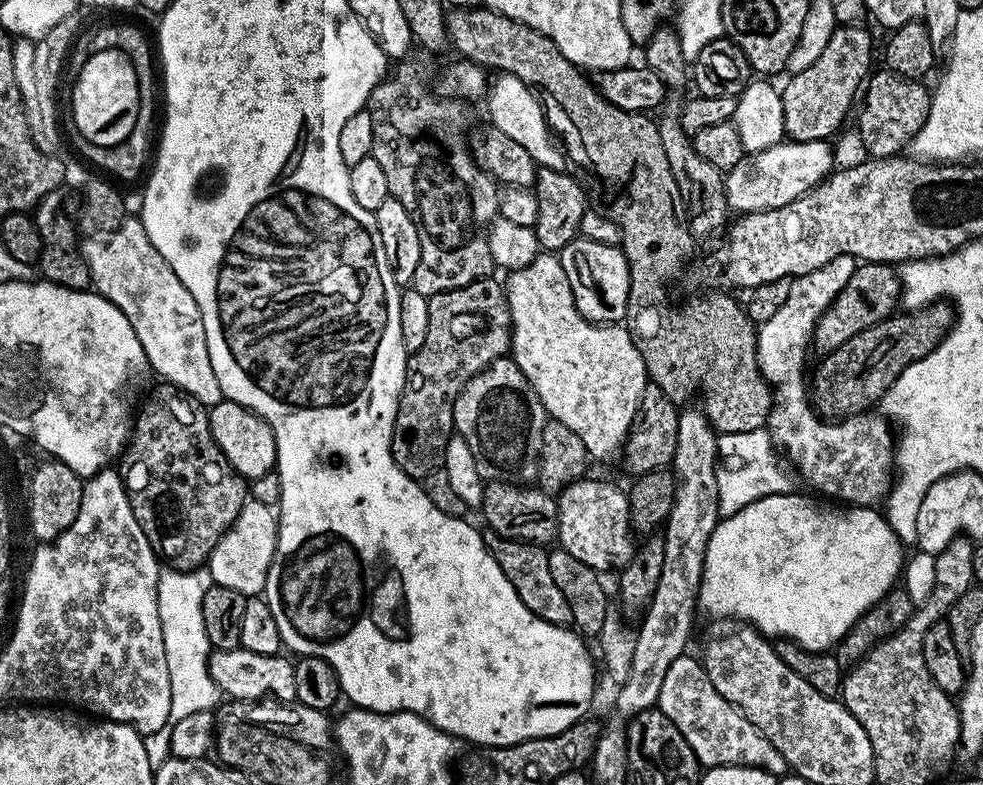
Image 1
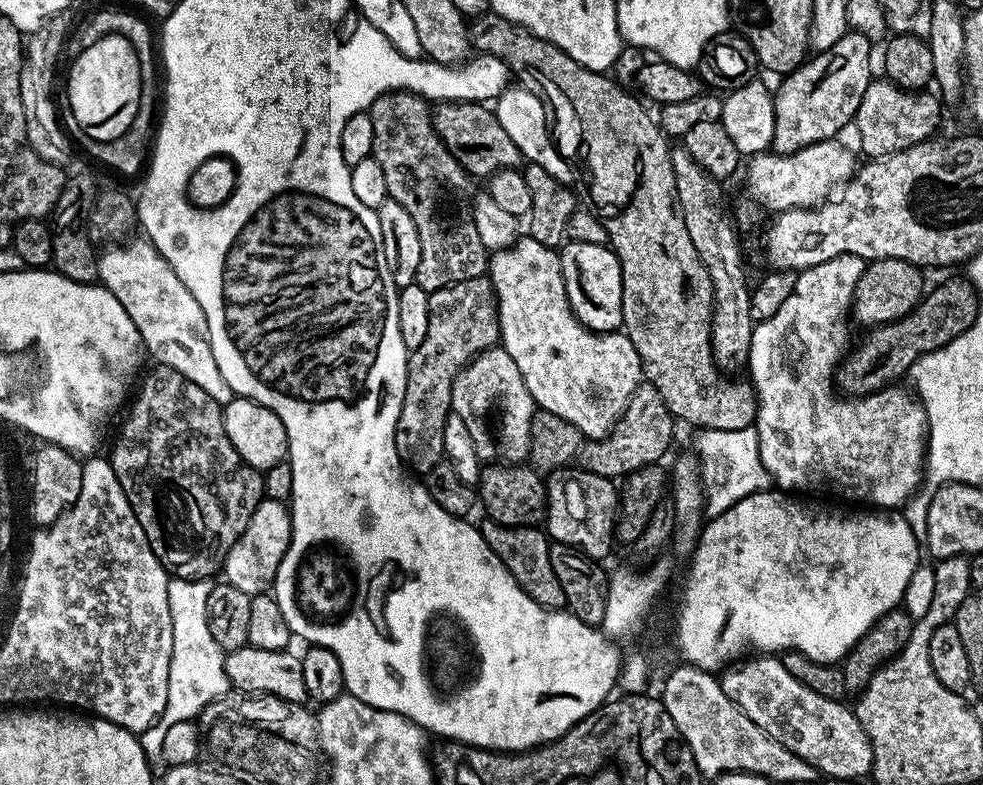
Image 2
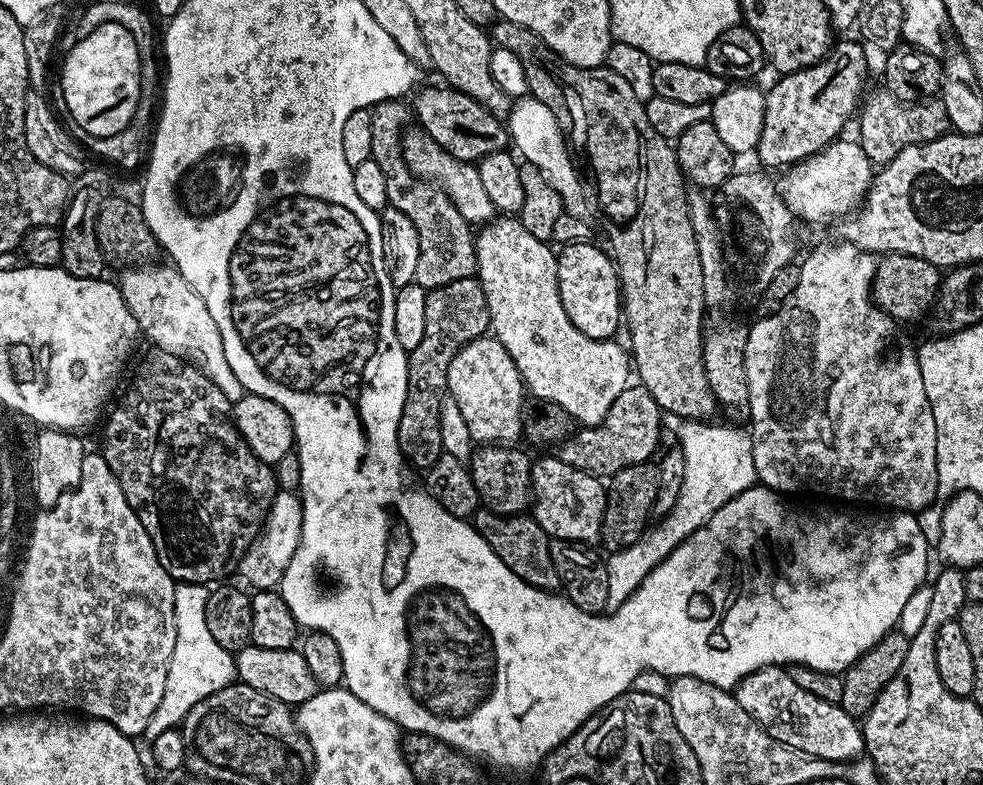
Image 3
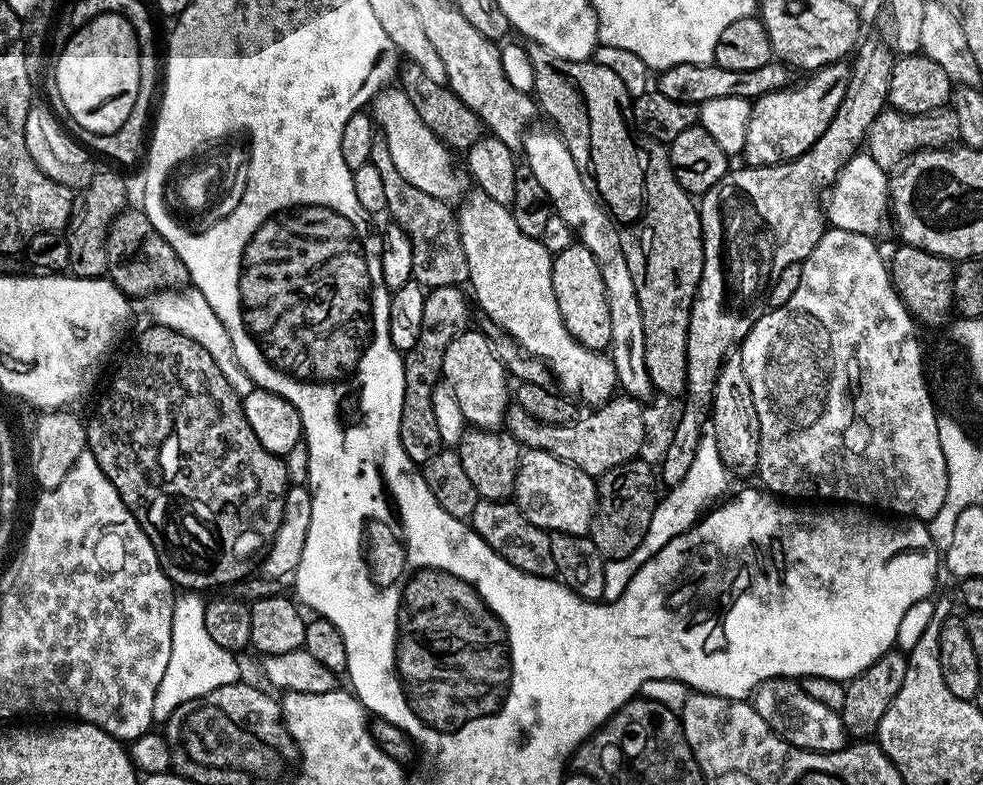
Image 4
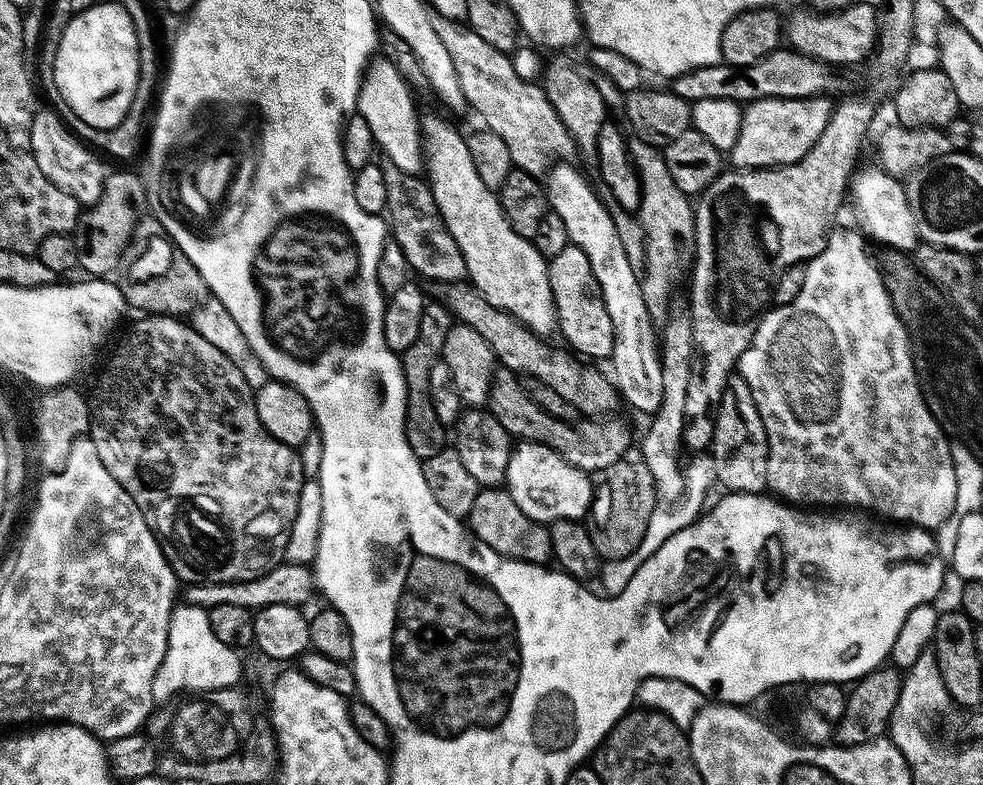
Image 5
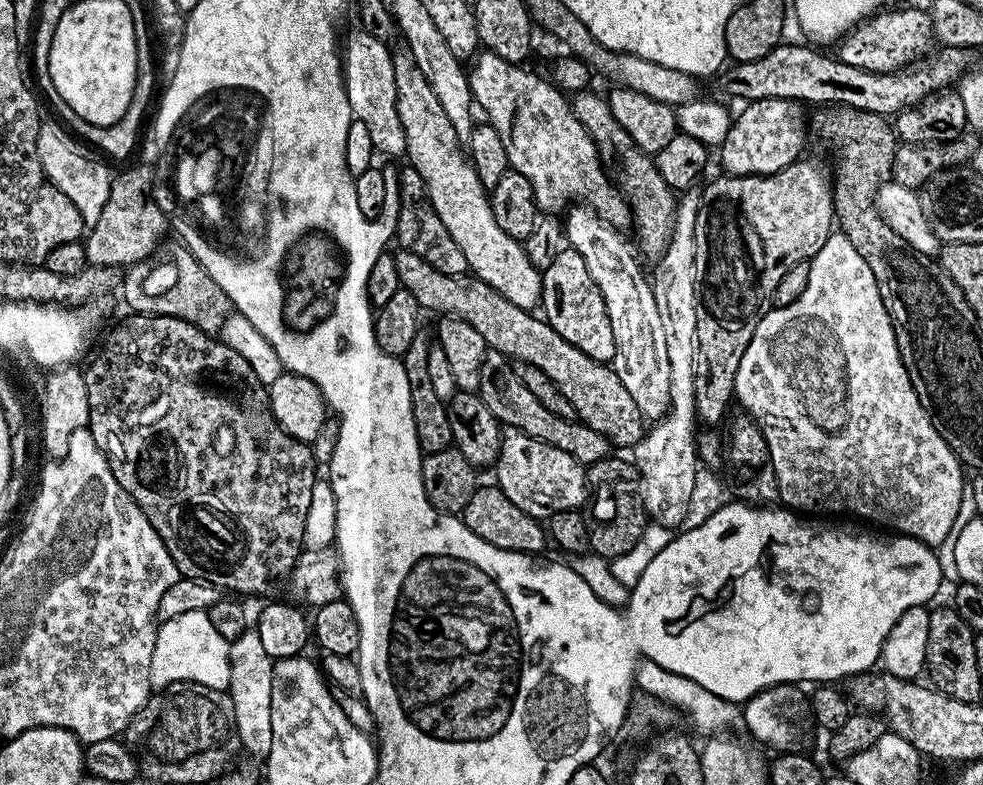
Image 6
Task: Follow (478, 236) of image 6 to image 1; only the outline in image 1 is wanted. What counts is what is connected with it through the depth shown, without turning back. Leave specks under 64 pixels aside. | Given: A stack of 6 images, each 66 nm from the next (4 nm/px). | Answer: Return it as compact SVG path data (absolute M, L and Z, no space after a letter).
M541 254L530 266L507 273L506 291L512 315L511 359L526 374L530 386L538 394L545 413L551 419L570 426L586 446L589 457L596 460L617 459L628 439L628 432L640 405L640 396L648 387L646 362L638 354L638 346L632 341L632 333L620 324L592 324L578 310L574 294L570 290L570 278L562 270L559 255Z

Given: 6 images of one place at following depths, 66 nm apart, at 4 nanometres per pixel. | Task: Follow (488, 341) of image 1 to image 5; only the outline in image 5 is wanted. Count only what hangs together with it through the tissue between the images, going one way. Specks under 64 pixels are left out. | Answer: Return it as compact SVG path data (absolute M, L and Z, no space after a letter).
M439 302L425 303L422 310L422 323L418 325L418 338L410 350L402 354L404 369L404 385L406 386L406 414L404 415L404 433L406 442L410 442L410 450L420 461L434 458L443 448L449 447L450 432L444 423L434 414L434 402L430 398L430 370L441 359L446 342L446 334L452 328L454 317L443 304Z

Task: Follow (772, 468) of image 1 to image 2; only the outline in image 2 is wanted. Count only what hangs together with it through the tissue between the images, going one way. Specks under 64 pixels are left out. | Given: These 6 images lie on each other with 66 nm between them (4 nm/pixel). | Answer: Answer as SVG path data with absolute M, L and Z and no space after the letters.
M755 427L746 430L710 430L697 431L695 455L700 461L700 479L704 482L704 511L709 517L721 516L730 506L737 504L742 498L769 487L770 481L766 466L762 466L762 458L758 452L758 438Z

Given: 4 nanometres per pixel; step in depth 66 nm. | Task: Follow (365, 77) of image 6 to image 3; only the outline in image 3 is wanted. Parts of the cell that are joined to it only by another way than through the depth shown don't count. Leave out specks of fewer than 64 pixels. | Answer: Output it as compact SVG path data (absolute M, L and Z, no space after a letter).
M416 126L409 127L403 133L402 147L407 168L417 176L417 179L427 180L440 187L451 198L458 209L458 214L462 214L462 218L466 218L468 224L484 226L497 215L495 206L490 202L490 197L486 195L486 189L482 187L482 178L478 178L475 163L450 156L446 150L440 148L438 143L432 141L424 131Z

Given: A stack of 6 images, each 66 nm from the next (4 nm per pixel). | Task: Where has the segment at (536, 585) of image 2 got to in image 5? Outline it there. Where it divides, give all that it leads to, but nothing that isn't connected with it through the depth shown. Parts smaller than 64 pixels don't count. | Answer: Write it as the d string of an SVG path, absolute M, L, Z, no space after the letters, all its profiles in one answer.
M503 487L479 489L466 519L466 527L477 540L490 546L490 550L494 550L499 556L542 565L547 565L552 560L548 525L539 524L534 518L522 514L518 502L514 502L514 498L510 498Z

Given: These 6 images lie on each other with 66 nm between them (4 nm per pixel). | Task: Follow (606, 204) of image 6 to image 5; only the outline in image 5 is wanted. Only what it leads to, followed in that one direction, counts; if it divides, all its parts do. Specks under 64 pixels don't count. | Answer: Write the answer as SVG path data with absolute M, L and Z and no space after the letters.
M436 18L433 24L438 38L442 38L442 46L446 46L450 58L454 58L465 105L484 119L483 127L487 131L498 134L498 138L506 142L515 167L540 178L548 172L554 158L573 155L572 135L558 118L554 106L550 106L550 98L539 83L518 78L509 53L494 50L490 42L482 42L482 38L463 23Z

